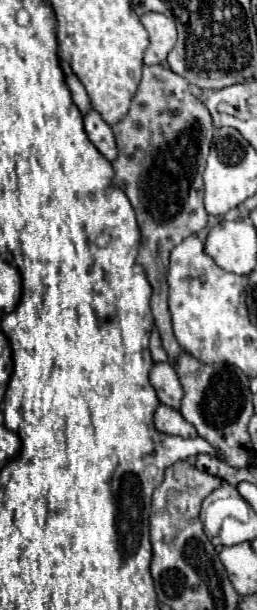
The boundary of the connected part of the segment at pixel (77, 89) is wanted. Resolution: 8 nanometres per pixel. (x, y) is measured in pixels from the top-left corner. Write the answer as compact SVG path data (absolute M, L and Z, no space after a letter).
M68 74L68 76L66 76L66 84L68 84L68 90L70 90L72 100L74 100L74 104L78 106L78 110L80 110L82 114L90 112L92 106L90 106L90 100L88 100L86 90L84 90L84 86L80 84L80 80L78 80L74 74Z

